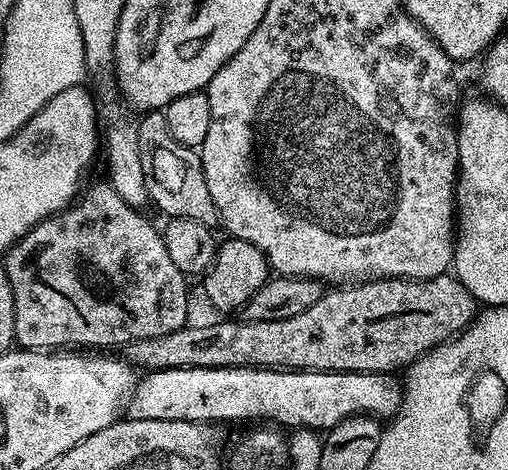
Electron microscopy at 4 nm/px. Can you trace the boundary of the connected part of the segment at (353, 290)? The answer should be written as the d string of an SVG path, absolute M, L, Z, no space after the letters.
M446 273L430 279L375 279L326 290L311 309L287 321L236 321L209 323L206 327L186 325L159 337L136 339L124 344L123 355L138 369L162 371L188 367L276 367L291 371L383 371L408 368L421 355L440 343L460 335L473 322L479 304L456 274Z

